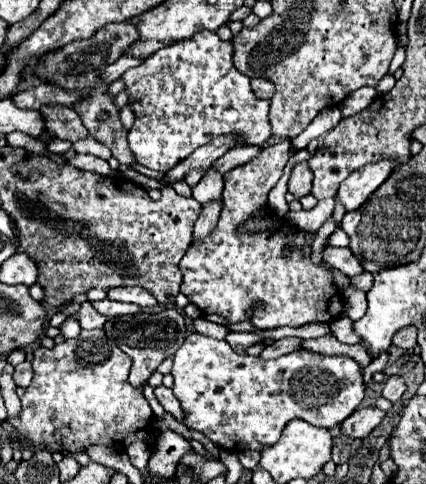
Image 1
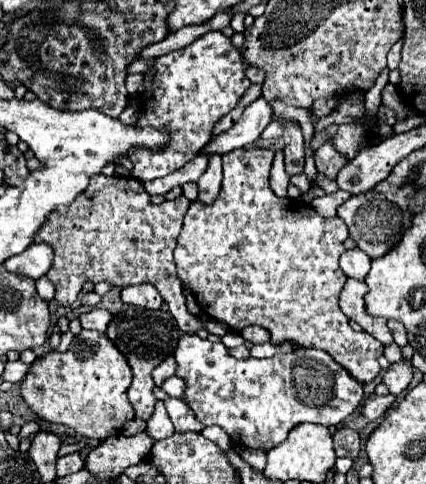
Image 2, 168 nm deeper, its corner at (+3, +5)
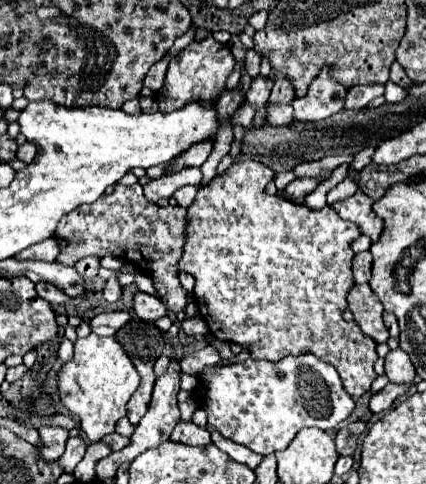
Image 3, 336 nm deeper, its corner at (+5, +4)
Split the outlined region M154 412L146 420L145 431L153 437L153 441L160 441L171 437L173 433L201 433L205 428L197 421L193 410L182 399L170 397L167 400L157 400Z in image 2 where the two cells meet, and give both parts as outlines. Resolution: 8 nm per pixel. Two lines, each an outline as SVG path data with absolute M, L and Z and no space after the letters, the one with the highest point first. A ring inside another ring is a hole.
M170 397L164 401L167 414L177 433L201 433L205 428L203 423L197 421L193 410L182 399Z
M157 400L155 402L153 415L146 420L147 426L145 431L147 431L147 435L153 437L153 441L160 441L161 439L171 437L176 431L167 414L164 400Z

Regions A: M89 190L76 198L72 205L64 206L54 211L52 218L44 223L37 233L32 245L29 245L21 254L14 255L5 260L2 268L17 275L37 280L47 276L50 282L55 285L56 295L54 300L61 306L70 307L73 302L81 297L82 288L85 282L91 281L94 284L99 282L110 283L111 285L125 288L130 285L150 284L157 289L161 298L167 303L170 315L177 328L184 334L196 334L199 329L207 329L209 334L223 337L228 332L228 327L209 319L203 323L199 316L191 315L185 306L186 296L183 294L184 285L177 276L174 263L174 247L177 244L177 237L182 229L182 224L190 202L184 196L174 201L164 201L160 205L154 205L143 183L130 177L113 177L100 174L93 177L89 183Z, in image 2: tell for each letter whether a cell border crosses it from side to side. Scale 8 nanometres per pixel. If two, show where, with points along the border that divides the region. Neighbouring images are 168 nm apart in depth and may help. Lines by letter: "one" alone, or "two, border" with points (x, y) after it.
A: two, border (33, 242), (46, 242), (52, 249), (53, 257), (46, 275)

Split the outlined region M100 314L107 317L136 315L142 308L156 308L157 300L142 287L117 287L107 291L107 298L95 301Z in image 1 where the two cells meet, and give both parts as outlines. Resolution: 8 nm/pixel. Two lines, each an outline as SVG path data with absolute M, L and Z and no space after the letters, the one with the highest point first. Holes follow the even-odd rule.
M117 287L107 291L109 300L137 305L141 308L156 308L157 300L142 287Z
M105 298L101 301L95 301L95 307L100 314L107 317L118 317L123 315L136 315L142 311L142 308L129 303L116 302Z

